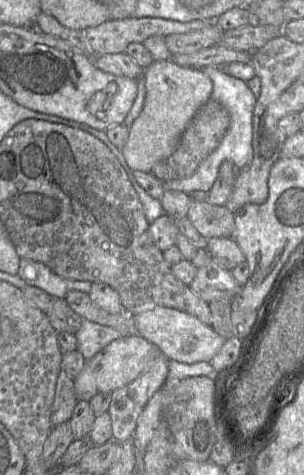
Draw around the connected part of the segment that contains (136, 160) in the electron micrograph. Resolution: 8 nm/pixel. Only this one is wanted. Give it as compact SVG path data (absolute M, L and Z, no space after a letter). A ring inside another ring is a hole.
M170 59L153 62L145 69L142 77L146 88L144 106L140 115L129 128L128 140L121 151L133 171L151 172L155 164L173 154L182 134L195 114L211 99L213 84L201 69L179 66Z

